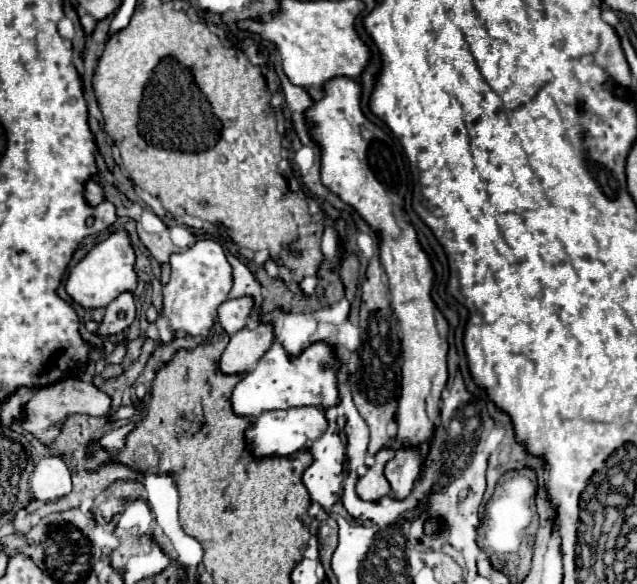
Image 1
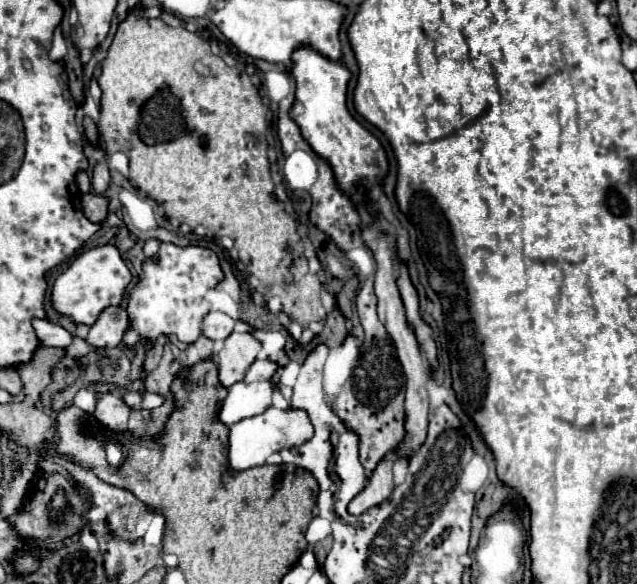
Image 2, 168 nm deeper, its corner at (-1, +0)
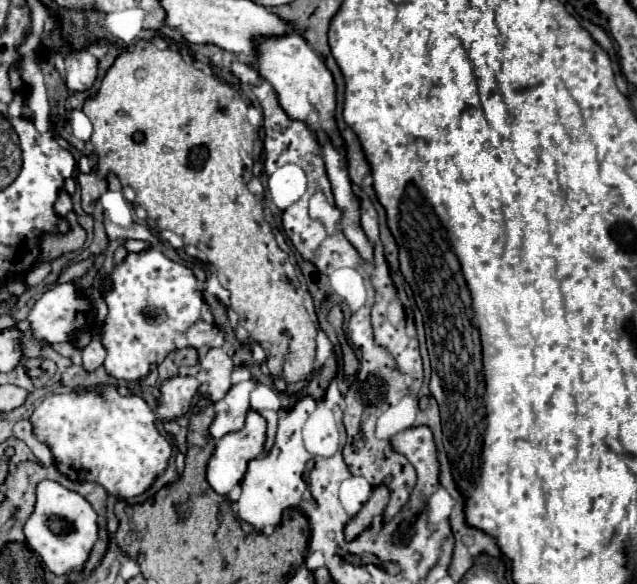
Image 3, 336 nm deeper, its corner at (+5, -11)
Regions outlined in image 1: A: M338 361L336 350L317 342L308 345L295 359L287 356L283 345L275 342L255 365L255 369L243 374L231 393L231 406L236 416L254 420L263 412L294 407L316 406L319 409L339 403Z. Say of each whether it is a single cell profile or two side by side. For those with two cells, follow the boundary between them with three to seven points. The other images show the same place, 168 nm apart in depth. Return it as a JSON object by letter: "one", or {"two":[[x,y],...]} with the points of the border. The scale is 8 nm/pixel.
{"A":"one"}

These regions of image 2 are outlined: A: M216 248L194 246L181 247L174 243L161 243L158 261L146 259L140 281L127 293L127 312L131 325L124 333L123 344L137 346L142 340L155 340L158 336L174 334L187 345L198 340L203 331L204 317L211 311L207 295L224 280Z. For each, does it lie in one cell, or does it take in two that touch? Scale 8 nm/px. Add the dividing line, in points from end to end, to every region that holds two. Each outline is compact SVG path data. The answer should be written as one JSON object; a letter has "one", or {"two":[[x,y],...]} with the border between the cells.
{"A":"one"}

